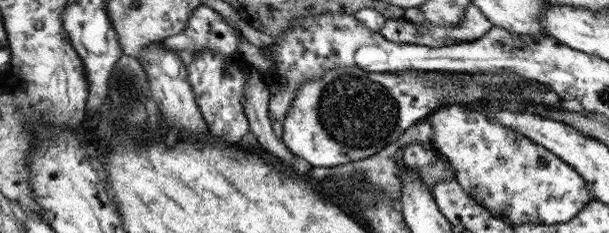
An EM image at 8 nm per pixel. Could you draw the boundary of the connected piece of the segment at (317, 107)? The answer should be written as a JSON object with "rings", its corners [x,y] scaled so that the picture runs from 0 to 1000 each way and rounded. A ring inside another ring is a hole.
{"rings":[[[552,288],[532,326],[493,365],[486,421],[465,506],[465,618],[514,717],[550,717],[578,691],[611,674],[639,618],[654,605],[668,549],[680,541],[690,511],[711,494],[718,468],[732,455],[732,408],[752,386],[759,356],[742,356],[732,330],[706,322],[698,300],[662,300],[649,313],[608,313],[591,288]]]}

